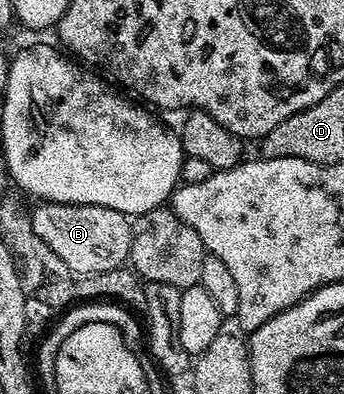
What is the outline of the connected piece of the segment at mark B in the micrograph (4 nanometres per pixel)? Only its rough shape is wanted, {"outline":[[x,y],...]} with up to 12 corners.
{"outline":[[41,201],[33,230],[72,273],[128,262],[120,209]]}

